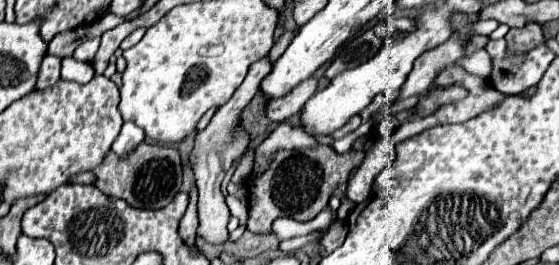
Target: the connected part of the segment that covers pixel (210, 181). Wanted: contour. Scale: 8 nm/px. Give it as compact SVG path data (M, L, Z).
M268 56L260 58L258 62L254 62L244 78L244 82L240 84L240 88L232 94L232 98L218 108L218 112L214 114L214 118L210 120L210 124L196 136L196 148L192 152L192 168L194 168L194 176L196 176L196 186L198 186L198 216L200 216L200 228L198 228L198 236L206 238L212 244L220 244L226 240L228 236L228 220L230 220L230 210L224 202L224 196L220 192L220 184L224 174L230 170L230 166L244 154L244 150L248 148L248 136L246 132L238 126L238 114L240 110L254 98L254 94L258 92L260 80L272 70L272 62Z

